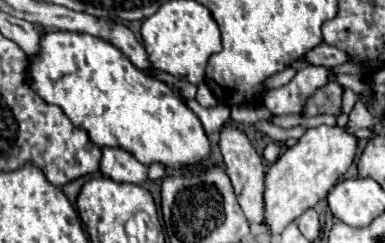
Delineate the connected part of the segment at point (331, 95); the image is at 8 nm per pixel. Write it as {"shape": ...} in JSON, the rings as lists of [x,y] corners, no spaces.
{"shape":[[[327,86],[315,92],[313,98],[307,100],[303,114],[305,116],[317,116],[317,114],[341,114],[341,86]]]}

